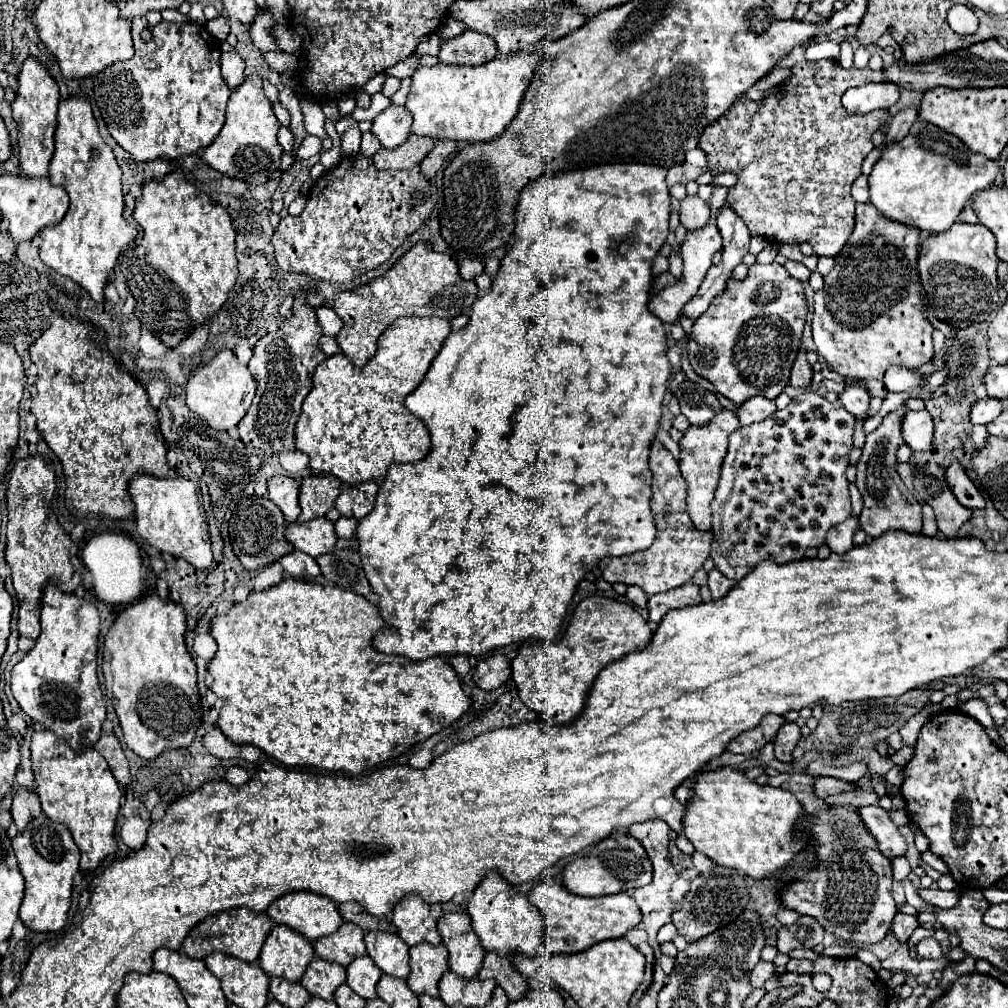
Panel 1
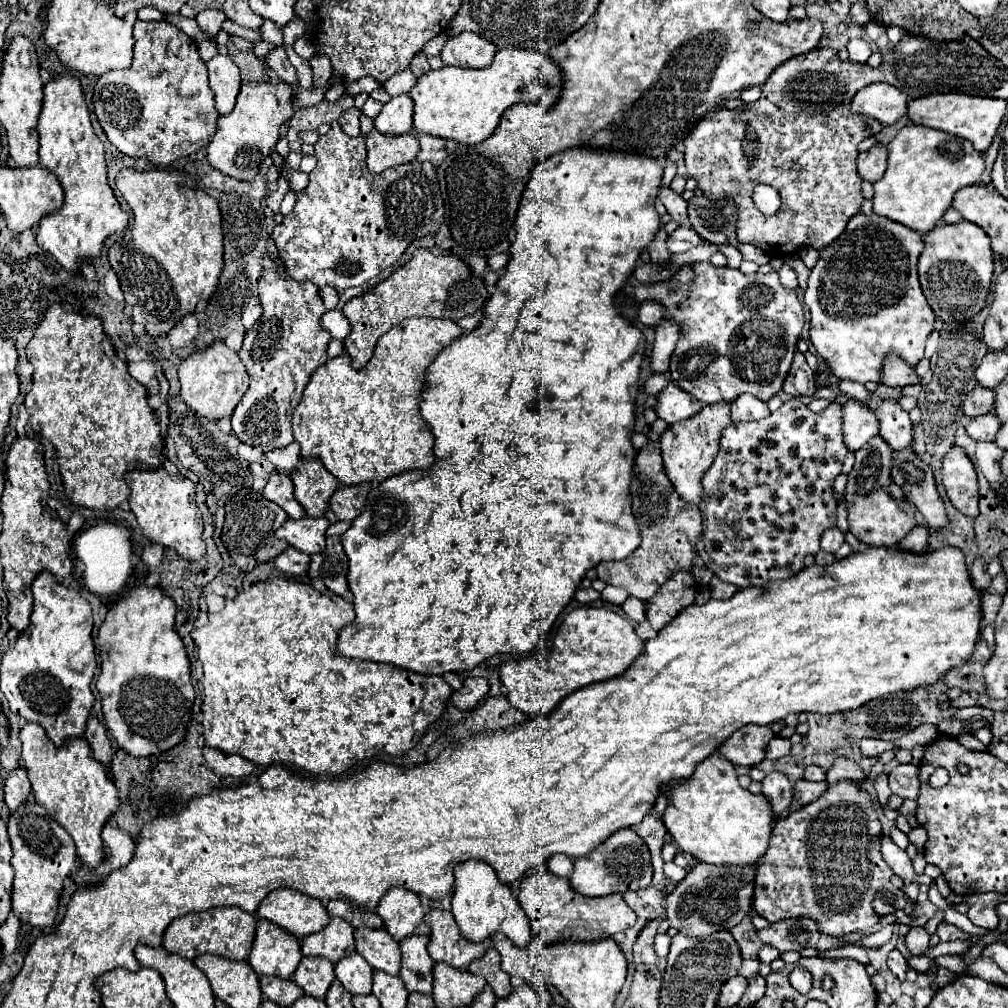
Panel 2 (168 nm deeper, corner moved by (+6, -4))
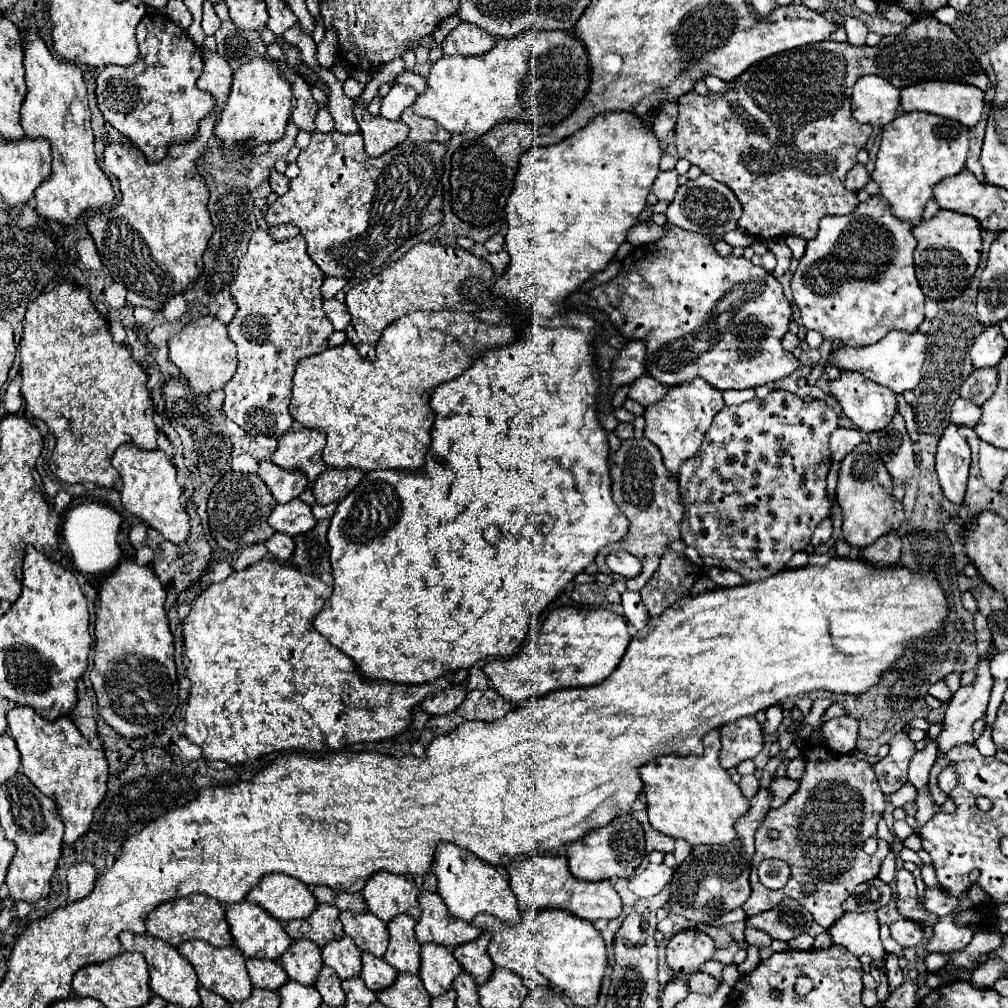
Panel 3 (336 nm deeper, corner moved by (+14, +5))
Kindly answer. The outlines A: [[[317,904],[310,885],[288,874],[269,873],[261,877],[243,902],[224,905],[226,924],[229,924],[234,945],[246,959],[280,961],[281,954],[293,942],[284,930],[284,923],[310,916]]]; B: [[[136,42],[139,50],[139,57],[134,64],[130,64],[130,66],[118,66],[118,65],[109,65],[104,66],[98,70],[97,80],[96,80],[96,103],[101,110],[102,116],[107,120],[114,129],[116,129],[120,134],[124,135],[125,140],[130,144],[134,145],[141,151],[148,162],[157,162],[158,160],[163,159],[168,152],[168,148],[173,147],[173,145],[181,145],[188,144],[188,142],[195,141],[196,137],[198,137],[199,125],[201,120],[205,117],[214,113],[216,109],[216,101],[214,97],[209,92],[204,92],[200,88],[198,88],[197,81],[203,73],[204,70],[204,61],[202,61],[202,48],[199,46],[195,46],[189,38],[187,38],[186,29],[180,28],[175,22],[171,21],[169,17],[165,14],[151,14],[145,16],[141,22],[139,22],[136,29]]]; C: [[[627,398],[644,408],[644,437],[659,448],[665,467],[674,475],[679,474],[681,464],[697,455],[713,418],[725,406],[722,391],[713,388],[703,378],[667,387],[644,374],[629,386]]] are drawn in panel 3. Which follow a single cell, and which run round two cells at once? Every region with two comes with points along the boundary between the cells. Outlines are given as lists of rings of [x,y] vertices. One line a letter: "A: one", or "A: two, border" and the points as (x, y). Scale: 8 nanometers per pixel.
A: two, border (246, 898), (248, 901), (263, 907), (283, 923)
B: one
C: two, border (669, 387), (664, 398), (658, 402), (651, 403), (644, 409)

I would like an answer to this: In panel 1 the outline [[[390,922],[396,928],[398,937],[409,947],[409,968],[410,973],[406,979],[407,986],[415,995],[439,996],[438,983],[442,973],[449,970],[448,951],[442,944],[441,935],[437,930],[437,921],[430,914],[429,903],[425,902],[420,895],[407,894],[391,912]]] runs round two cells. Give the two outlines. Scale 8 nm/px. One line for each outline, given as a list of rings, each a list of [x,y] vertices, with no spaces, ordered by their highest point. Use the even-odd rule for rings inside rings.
[[[407,894],[395,905],[389,918],[396,928],[396,934],[409,948],[423,943],[442,944],[437,921],[430,914],[429,903],[420,895]]]
[[[415,944],[409,948],[410,973],[406,979],[407,986],[415,995],[439,996],[438,983],[442,973],[449,970],[448,951],[443,944]]]

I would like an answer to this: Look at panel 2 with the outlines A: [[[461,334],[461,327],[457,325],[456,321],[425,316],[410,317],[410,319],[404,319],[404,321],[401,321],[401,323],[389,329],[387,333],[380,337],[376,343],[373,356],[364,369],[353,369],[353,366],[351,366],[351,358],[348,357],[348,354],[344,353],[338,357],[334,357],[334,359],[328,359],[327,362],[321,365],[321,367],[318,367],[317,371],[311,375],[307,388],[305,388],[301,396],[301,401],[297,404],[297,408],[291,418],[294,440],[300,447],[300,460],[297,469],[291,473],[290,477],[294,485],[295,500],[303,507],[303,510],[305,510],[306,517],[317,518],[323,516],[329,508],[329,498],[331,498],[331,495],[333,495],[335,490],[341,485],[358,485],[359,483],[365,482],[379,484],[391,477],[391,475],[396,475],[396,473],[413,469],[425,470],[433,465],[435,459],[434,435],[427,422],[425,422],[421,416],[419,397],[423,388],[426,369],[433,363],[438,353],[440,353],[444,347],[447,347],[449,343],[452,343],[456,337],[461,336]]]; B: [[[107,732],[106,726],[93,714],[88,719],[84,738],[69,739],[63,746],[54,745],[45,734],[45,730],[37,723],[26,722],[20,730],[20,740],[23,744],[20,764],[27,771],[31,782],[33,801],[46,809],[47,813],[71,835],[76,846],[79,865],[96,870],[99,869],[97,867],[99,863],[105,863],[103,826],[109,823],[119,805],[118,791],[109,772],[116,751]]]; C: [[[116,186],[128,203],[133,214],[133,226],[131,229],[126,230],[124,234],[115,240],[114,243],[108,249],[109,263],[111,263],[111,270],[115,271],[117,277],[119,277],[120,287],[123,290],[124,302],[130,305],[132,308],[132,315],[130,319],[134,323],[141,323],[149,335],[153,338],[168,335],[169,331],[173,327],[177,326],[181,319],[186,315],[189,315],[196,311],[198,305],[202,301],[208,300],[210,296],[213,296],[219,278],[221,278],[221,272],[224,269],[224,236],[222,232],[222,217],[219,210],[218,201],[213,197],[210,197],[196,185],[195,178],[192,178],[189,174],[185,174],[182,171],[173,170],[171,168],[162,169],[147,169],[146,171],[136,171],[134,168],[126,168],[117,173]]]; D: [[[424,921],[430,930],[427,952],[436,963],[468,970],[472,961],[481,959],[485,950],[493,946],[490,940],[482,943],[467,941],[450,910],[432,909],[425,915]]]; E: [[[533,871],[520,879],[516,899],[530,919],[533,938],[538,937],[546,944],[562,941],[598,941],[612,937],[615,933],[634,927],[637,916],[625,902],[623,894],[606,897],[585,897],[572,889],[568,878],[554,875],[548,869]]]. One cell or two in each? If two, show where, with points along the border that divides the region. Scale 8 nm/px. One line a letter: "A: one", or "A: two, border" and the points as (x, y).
A: two, border (300, 458), (317, 458), (341, 484)
B: two, border (84, 737), (92, 754), (108, 767)
C: one
D: one
E: one

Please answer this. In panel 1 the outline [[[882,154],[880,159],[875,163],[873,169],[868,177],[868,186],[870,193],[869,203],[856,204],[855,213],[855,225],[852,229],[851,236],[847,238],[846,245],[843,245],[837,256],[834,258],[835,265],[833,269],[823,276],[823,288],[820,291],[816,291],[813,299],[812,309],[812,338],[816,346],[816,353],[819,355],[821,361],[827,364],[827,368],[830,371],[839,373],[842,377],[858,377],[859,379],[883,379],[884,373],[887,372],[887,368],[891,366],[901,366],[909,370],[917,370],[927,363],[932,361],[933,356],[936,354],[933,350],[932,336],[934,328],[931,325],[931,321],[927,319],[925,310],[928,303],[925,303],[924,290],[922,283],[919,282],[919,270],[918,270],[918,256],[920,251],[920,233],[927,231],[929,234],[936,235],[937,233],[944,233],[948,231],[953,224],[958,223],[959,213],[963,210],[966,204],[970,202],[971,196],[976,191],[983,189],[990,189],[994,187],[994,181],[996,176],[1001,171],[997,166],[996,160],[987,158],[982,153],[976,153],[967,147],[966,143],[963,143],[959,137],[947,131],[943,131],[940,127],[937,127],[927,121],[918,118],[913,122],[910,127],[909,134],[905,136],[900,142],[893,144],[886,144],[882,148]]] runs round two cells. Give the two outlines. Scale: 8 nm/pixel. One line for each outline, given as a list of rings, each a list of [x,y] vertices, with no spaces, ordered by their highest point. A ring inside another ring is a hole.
[[[921,118],[913,122],[904,139],[886,144],[881,151],[880,159],[868,177],[870,203],[885,217],[918,227],[921,232],[927,231],[932,235],[944,233],[958,223],[959,213],[970,202],[971,196],[976,191],[994,187],[996,176],[1001,171],[996,160],[974,152],[959,137]]]
[[[870,202],[869,203],[859,203],[856,204],[855,213],[855,225],[852,229],[851,236],[847,238],[846,245],[843,245],[837,256],[834,258],[835,265],[833,269],[823,276],[823,288],[820,291],[816,291],[813,299],[813,309],[812,309],[812,338],[816,346],[816,353],[819,355],[821,361],[827,364],[827,368],[830,371],[839,373],[842,377],[858,377],[859,379],[883,379],[884,373],[887,372],[887,368],[891,366],[901,366],[909,370],[917,370],[927,363],[932,361],[933,356],[936,354],[933,350],[932,336],[934,328],[931,325],[931,321],[927,319],[925,310],[927,309],[928,303],[925,303],[924,290],[922,288],[922,283],[919,282],[919,270],[918,270],[918,256],[920,251],[919,241],[921,231],[918,227],[913,227],[912,225],[906,225],[904,223],[899,223],[898,221],[893,221],[882,215],[877,208],[875,208]]]

